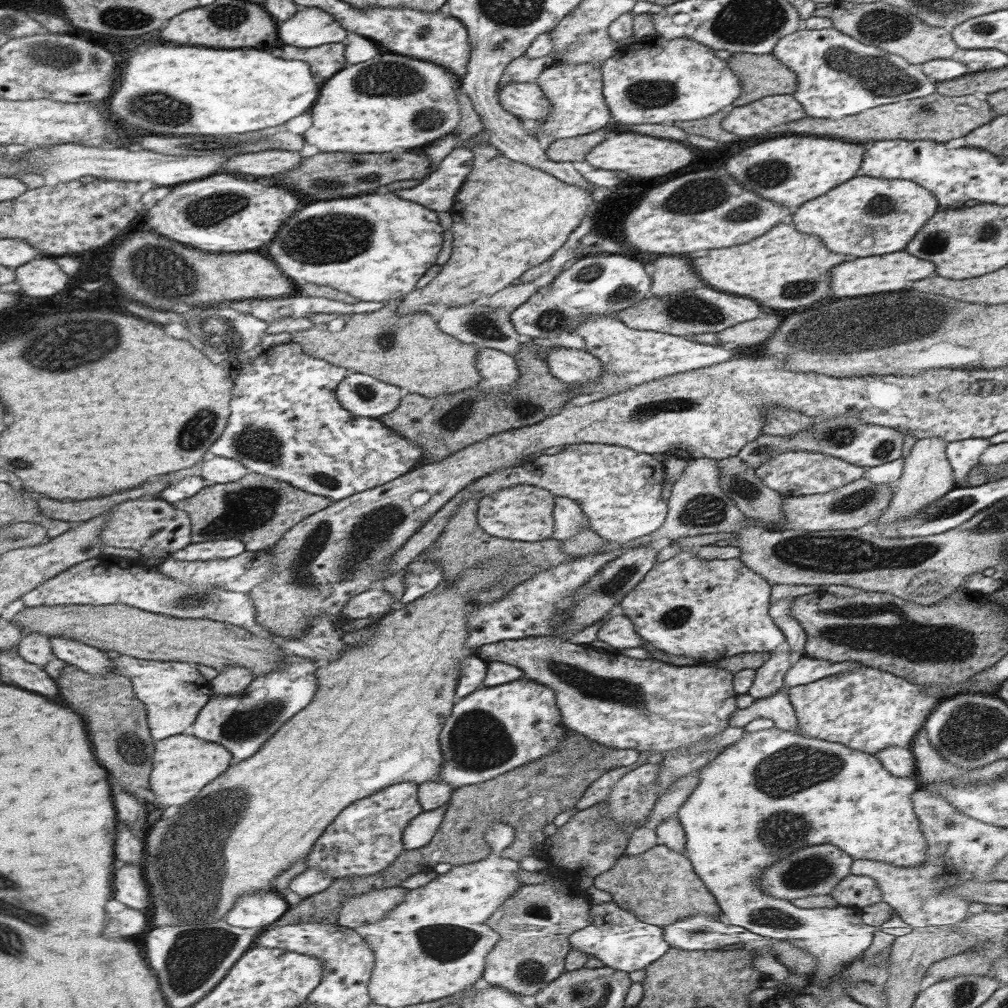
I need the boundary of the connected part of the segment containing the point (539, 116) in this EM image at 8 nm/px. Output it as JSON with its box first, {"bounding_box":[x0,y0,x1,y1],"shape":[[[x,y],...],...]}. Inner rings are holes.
{"bounding_box":[497,82,552,122],"shape":[[[536,82],[500,83],[497,90],[502,108],[518,118],[531,118],[540,122],[548,115],[548,111],[552,112],[552,102]]]}

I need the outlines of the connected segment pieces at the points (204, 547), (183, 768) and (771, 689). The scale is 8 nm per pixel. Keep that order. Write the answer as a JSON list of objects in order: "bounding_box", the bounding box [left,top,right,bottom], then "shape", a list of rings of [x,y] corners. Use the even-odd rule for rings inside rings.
[{"bounding_box":[172,539,248,560],"shape":[[[240,539],[211,540],[192,543],[185,549],[172,554],[176,560],[222,560],[240,556],[247,551],[248,545]]]},{"bounding_box":[151,732,233,814],"shape":[[[192,732],[159,741],[157,751],[153,754],[153,762],[156,766],[152,773],[152,791],[157,799],[156,803],[151,803],[151,808],[157,814],[170,807],[188,804],[210,782],[214,782],[230,769],[230,765],[233,765],[232,758],[232,752],[222,744],[198,738]]]},{"bounding_box":[748,652,804,699],"shape":[[[772,652],[769,660],[756,673],[752,687],[748,694],[754,699],[767,698],[773,696],[784,686],[784,676],[804,655],[800,653],[791,654],[790,652]]]}]

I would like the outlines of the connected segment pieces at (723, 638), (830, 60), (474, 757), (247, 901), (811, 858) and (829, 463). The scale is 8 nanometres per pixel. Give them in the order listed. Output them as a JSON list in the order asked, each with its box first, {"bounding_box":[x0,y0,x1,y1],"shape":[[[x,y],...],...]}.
[{"bounding_box":[618,551,784,663],"shape":[[[677,551],[674,557],[655,563],[642,577],[642,581],[622,597],[618,611],[633,622],[632,627],[642,640],[642,646],[649,643],[663,654],[684,656],[704,663],[746,652],[776,651],[784,642],[784,636],[768,616],[770,584],[739,558],[710,560],[694,553],[695,551]]]},{"bounding_box":[773,27,968,119],"shape":[[[804,27],[778,39],[773,55],[798,76],[797,91],[793,93],[801,104],[806,104],[806,116],[840,119],[858,114],[890,102],[922,98],[937,92],[937,84],[928,78],[949,81],[968,73],[964,63],[950,58],[937,58],[925,63],[910,64],[895,54],[877,46],[868,46],[839,29],[810,30]]]},{"bounding_box":[438,678,566,788],"shape":[[[526,678],[491,688],[481,687],[457,700],[454,703],[454,714],[446,719],[446,724],[441,730],[445,764],[438,780],[448,783],[453,788],[494,780],[504,772],[524,767],[556,753],[558,744],[564,740],[566,730],[561,709],[558,708],[557,698],[552,689]]]},{"bounding_box":[226,890,292,930],"shape":[[[278,890],[243,897],[226,917],[232,926],[262,930],[277,923],[292,907]]]},{"bounding_box":[758,844,853,902],"shape":[[[833,844],[806,846],[766,868],[758,885],[765,894],[788,902],[814,895],[831,895],[834,887],[852,874],[852,866],[853,857]]]},{"bounding_box":[755,451,867,497],"shape":[[[784,451],[760,464],[755,472],[768,488],[780,492],[784,497],[797,497],[833,491],[860,479],[867,470],[821,452]]]}]

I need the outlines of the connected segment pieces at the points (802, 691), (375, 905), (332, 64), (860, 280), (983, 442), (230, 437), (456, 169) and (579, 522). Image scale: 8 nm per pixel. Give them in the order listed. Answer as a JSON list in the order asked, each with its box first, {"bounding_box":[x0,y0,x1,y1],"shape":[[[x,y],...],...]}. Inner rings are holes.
[{"bounding_box":[787,665,941,756],"shape":[[[868,665],[788,688],[787,696],[795,710],[800,734],[838,742],[874,756],[892,746],[910,749],[914,736],[941,701],[920,686],[906,682],[905,677]]]},{"bounding_box":[340,887,409,930],"shape":[[[390,887],[357,895],[344,902],[340,923],[358,930],[364,924],[380,922],[392,908],[405,902],[408,892],[409,890],[403,887]]]},{"bounding_box":[284,42,349,78],"shape":[[[347,42],[325,44],[324,47],[316,48],[286,46],[284,58],[286,60],[306,60],[306,62],[314,64],[314,72],[318,72],[318,78],[332,78],[349,64],[346,48],[348,48]]]},{"bounding_box":[834,251,937,296],"shape":[[[899,251],[890,255],[876,255],[864,258],[853,258],[850,262],[842,264],[838,272],[834,272],[834,294],[836,296],[866,296],[878,292],[892,292],[904,290],[906,282],[916,282],[922,278],[930,278],[930,274],[937,270],[937,265],[932,261],[912,256],[906,251]]]},{"bounding_box":[946,438,992,487],"shape":[[[967,438],[952,441],[946,445],[946,456],[958,477],[956,487],[962,486],[963,478],[975,465],[979,464],[978,457],[990,445],[992,443],[988,438]]]},{"bounding_box":[210,342,426,503],"shape":[[[291,342],[274,345],[267,351],[264,350],[263,353],[252,361],[243,359],[242,364],[236,370],[238,378],[236,378],[236,388],[234,388],[233,415],[230,417],[228,429],[224,432],[222,440],[218,440],[218,444],[214,444],[214,448],[210,448],[210,451],[217,456],[228,456],[230,458],[236,458],[236,460],[240,460],[240,462],[244,462],[254,473],[272,476],[272,478],[287,482],[288,484],[293,484],[296,488],[302,489],[303,491],[308,491],[310,494],[328,496],[328,498],[332,498],[335,503],[344,499],[349,499],[357,493],[369,491],[371,488],[390,483],[399,476],[409,473],[418,466],[418,463],[421,463],[422,454],[426,454],[426,452],[422,452],[422,448],[418,448],[418,444],[414,444],[412,440],[406,440],[404,436],[400,436],[400,434],[394,432],[394,430],[390,430],[390,428],[387,428],[377,419],[354,416],[354,412],[350,411],[350,409],[346,409],[338,396],[338,389],[341,387],[342,382],[345,382],[346,378],[348,378],[354,370],[344,368],[342,365],[332,364],[332,362],[328,360],[322,360],[319,357],[304,352],[302,344]]]},{"bounding_box":[394,148,474,212],"shape":[[[455,148],[439,165],[434,174],[412,190],[398,190],[394,194],[406,196],[408,200],[426,204],[426,208],[450,212],[456,193],[469,176],[474,156]]]},{"bounding_box":[552,496,590,541],"shape":[[[566,496],[554,498],[554,533],[552,539],[563,541],[566,538],[577,534],[584,528],[590,527],[590,518],[582,512],[580,505]]]}]

